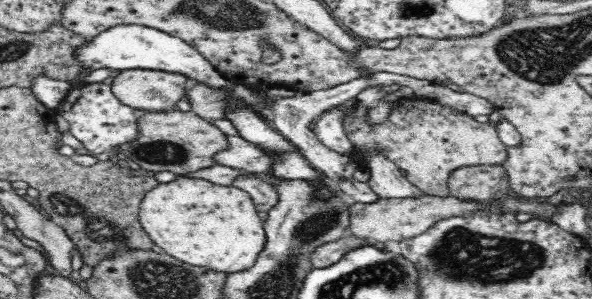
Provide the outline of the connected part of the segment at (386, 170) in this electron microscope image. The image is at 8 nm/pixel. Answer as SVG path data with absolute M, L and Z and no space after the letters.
M373 150L369 160L369 170L371 170L371 180L367 182L379 196L383 198L413 198L425 194L417 186L413 186L405 174L399 170L399 166L391 160L385 158L381 150Z

